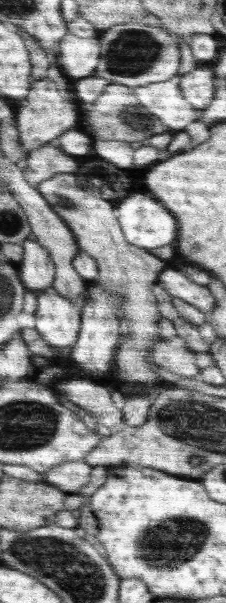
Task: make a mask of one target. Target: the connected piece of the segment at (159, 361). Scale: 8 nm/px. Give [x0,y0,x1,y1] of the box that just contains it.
[151,339,199,378]

